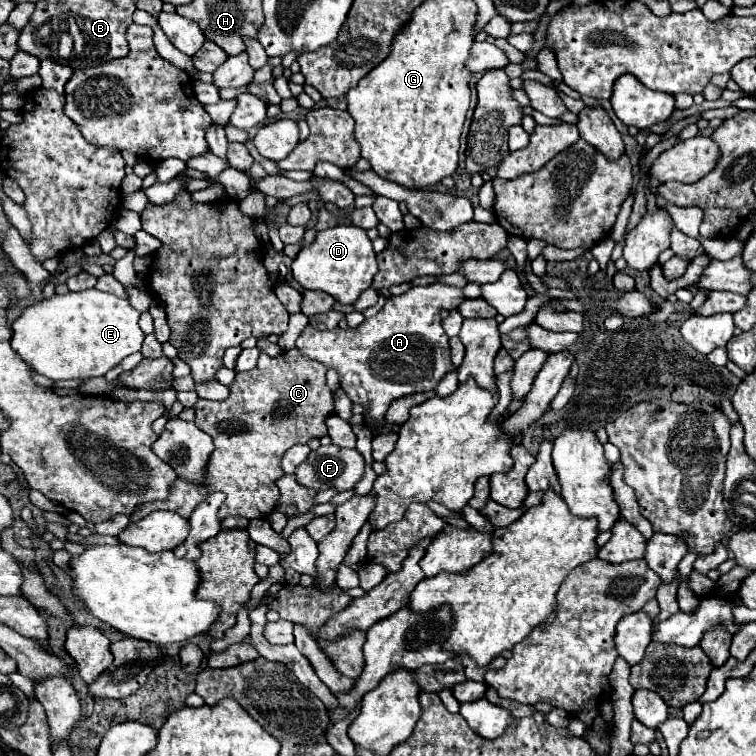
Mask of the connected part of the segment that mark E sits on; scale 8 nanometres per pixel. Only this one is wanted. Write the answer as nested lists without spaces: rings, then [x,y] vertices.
[[[85,289],[77,293],[53,295],[49,301],[41,299],[35,305],[27,307],[21,317],[13,323],[11,347],[41,375],[57,381],[57,379],[91,379],[101,377],[115,365],[119,365],[125,357],[137,353],[145,333],[139,327],[139,311],[127,301],[119,299],[111,293],[103,293],[97,289]]]

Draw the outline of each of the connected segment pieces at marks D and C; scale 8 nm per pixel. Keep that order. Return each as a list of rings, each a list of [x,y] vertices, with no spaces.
[[[339,225],[325,231],[319,231],[315,241],[309,247],[303,247],[291,265],[295,281],[313,291],[325,291],[335,297],[339,303],[355,303],[357,297],[371,285],[373,275],[377,273],[375,251],[371,239],[361,227]]]
[[[289,349],[277,359],[261,353],[255,369],[235,375],[235,381],[229,385],[231,395],[225,401],[199,399],[193,407],[195,425],[209,433],[215,443],[215,451],[211,453],[203,473],[203,483],[175,479],[167,501],[139,505],[131,515],[131,521],[137,523],[159,509],[189,517],[195,507],[207,499],[207,493],[215,491],[225,493],[225,501],[219,509],[219,521],[229,515],[265,519],[279,503],[275,481],[283,475],[283,469],[279,469],[283,453],[297,443],[307,443],[311,437],[323,437],[327,433],[325,419],[333,413],[333,399],[325,383],[325,373],[327,369],[319,361],[299,355],[297,349]]]

